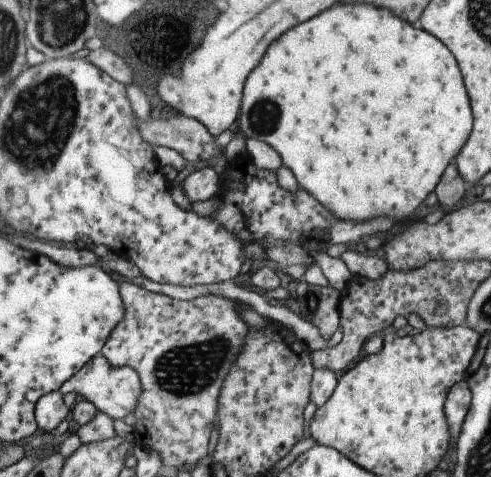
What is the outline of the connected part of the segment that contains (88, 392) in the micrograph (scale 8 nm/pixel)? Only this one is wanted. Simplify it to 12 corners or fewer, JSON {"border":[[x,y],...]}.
{"border":[[102,354],[62,386],[124,420],[144,394],[141,373]]}

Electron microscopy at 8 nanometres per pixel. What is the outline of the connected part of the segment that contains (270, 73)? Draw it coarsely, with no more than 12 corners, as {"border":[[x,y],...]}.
{"border":[[334,6],[240,126],[334,218],[414,216],[470,138],[450,49]]}

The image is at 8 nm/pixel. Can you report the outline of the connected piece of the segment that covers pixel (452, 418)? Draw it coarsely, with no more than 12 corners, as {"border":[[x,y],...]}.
{"border":[[454,381],[444,402],[450,439],[460,436],[472,392]]}

